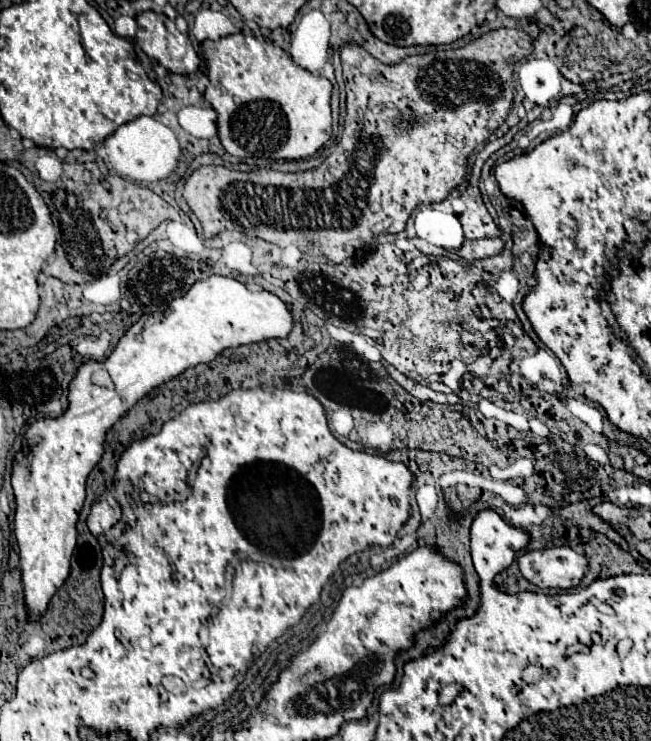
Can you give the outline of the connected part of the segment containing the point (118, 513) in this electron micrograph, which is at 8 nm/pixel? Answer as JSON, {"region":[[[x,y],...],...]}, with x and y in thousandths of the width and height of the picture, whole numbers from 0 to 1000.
{"region":[[[174,664],[161,667],[161,675],[146,677],[140,694],[134,699],[134,710],[146,723],[155,723],[161,715],[171,715],[189,699],[189,688],[174,669]]]}

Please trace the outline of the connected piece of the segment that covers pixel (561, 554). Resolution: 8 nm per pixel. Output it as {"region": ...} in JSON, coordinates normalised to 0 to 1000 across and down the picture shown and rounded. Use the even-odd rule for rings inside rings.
{"region":[[[871,737],[797,748],[800,775],[828,794],[883,794],[896,780],[899,764],[902,753]]]}

